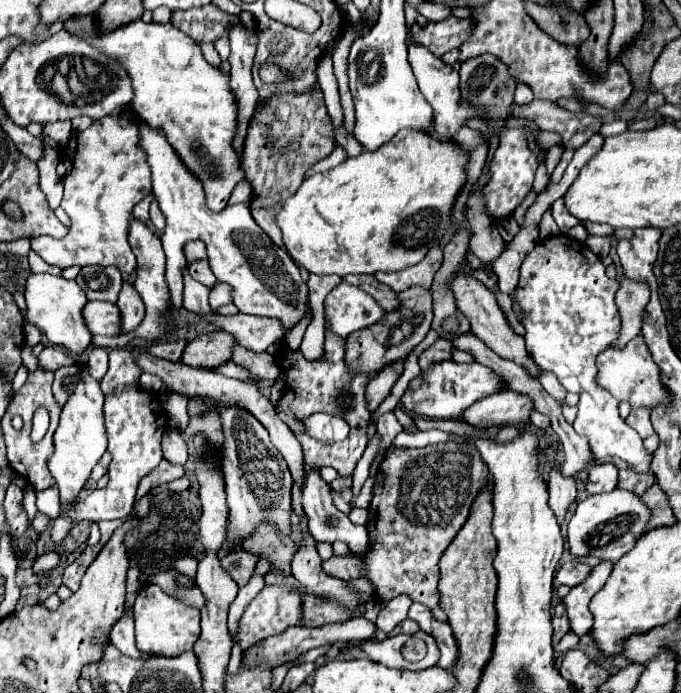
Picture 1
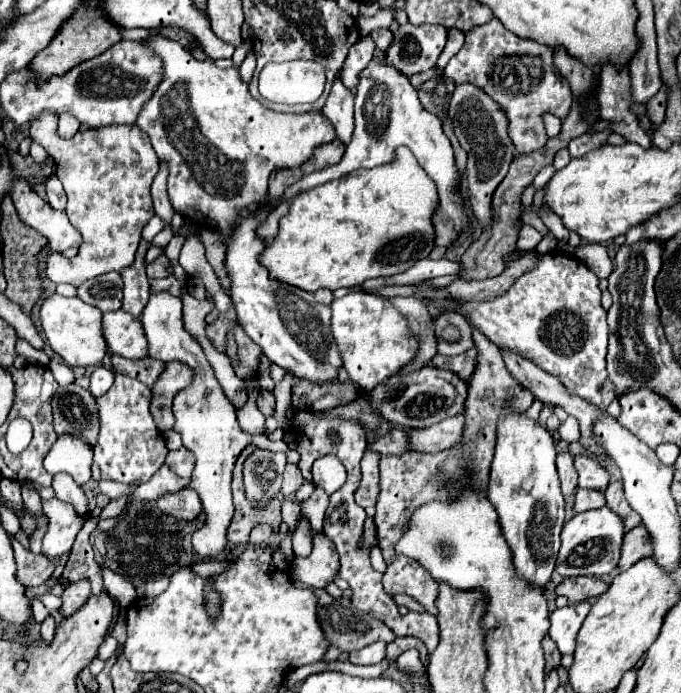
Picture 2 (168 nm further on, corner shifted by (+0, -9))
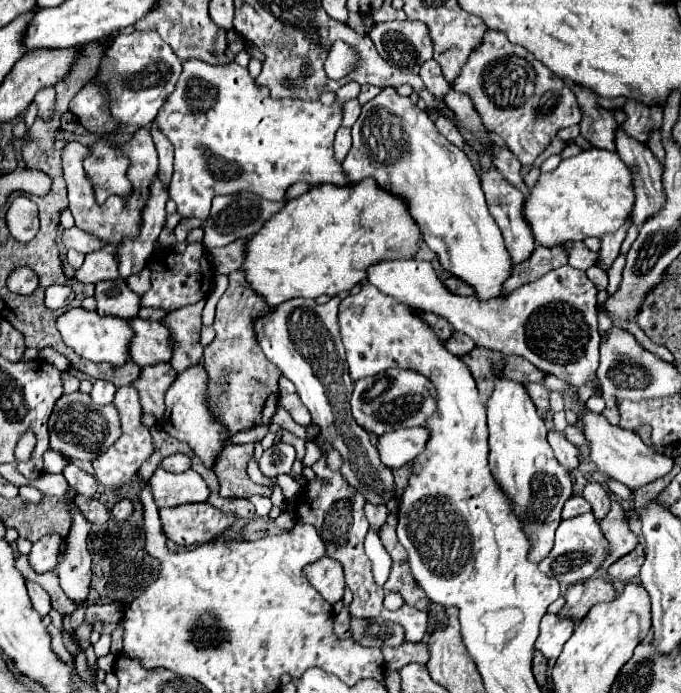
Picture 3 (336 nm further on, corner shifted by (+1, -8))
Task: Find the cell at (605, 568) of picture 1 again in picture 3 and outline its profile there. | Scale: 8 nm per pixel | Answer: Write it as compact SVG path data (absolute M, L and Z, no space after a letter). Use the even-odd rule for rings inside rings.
M546 613L540 623L540 637L536 641L536 649L542 651L548 659L558 659L564 643L570 639L574 631L574 621L568 617L560 617L558 613Z

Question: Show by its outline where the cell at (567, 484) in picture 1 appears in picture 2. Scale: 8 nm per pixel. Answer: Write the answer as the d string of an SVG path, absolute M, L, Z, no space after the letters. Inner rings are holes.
M569 452L557 454L557 472L559 472L559 478L561 478L563 496L567 498L569 494L573 494L573 490L577 486L577 470L573 466L573 456Z

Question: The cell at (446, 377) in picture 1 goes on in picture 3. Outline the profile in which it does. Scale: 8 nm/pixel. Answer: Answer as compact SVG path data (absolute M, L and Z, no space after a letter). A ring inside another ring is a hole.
M386 369L384 373L356 381L350 405L354 419L364 429L384 435L402 427L424 425L436 411L436 389L428 377L414 369Z

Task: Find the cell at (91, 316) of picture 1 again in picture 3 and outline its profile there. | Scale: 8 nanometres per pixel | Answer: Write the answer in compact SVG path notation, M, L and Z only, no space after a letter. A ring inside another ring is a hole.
M140 317L128 319L130 329L134 331L134 337L128 345L128 355L136 365L146 367L160 361L170 361L172 351L168 343L168 329L164 329L158 321L146 321Z

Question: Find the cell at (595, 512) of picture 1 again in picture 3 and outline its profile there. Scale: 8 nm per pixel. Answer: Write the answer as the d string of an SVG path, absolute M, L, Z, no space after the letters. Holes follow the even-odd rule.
M584 513L584 515L576 515L572 519L564 519L558 525L554 549L538 567L548 577L552 577L564 585L572 585L572 583L592 577L602 567L602 563L606 561L608 555L610 555L610 543L606 539L606 535L602 533L600 523L596 521L594 513Z

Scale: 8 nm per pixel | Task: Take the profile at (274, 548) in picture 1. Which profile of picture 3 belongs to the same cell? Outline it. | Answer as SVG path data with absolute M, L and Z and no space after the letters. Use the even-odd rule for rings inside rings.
M228 445L224 453L216 459L214 473L220 481L220 495L222 497L242 497L248 499L252 495L272 495L272 489L256 485L248 479L246 467L250 457L254 455L254 445Z

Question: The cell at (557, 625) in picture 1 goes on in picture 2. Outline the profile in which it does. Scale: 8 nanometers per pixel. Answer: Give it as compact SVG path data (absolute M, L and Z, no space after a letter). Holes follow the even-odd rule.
M545 636L545 640L543 640L543 650L545 650L545 674L549 674L559 668L561 654L549 636Z

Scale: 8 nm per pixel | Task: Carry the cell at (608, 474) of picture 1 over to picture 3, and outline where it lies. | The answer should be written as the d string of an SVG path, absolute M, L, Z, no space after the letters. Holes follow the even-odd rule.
M576 495L576 497L572 497L572 499L566 501L566 505L564 505L564 509L562 509L562 519L568 519L568 517L574 517L574 515L588 513L590 509L592 509L592 505L590 505L584 497Z

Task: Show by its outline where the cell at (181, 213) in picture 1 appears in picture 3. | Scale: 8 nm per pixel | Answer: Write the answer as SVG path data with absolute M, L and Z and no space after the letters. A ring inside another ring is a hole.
M332 297L324 305L318 305L314 299L288 299L266 313L270 319L264 323L264 329L256 333L256 339L266 359L296 385L296 393L312 413L312 423L322 429L322 439L342 453L344 465L340 471L348 483L360 489L366 501L386 503L394 495L392 471L382 465L376 447L350 413L354 385L348 375L344 345L340 341L338 305L340 297Z

